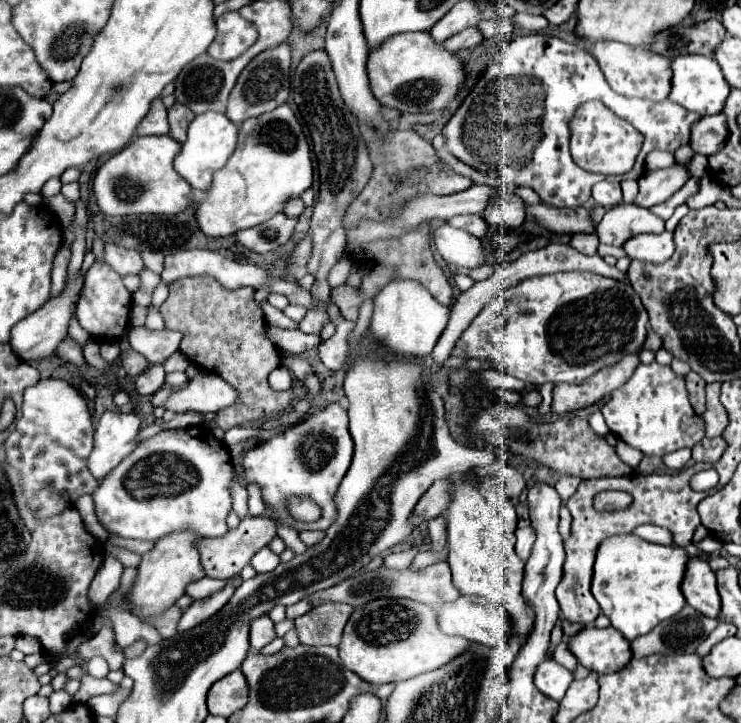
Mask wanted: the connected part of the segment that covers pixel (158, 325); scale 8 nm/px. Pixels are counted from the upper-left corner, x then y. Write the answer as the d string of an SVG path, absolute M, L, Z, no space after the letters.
M149 305L149 307L147 307L145 327L149 327L149 329L163 329L163 327L165 327L163 317L161 317L161 313L159 313L159 309L157 309L155 305Z

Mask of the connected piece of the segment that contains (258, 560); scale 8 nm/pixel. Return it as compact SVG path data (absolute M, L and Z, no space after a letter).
M265 547L265 549L261 549L261 551L251 559L251 565L255 567L257 573L273 571L273 569L279 565L279 555L275 555L269 547Z

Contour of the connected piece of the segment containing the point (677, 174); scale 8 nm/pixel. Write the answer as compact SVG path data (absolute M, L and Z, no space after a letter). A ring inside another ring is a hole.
M671 165L669 169L659 171L645 171L639 179L639 195L635 203L641 207L653 207L657 203L663 203L671 195L675 195L687 179L689 171L681 165Z

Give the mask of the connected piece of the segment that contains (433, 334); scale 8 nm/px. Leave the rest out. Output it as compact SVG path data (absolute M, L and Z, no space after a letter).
M391 281L373 299L375 311L371 319L371 335L385 343L391 351L403 355L429 355L433 345L441 337L445 325L449 323L451 309L441 305L419 281Z

